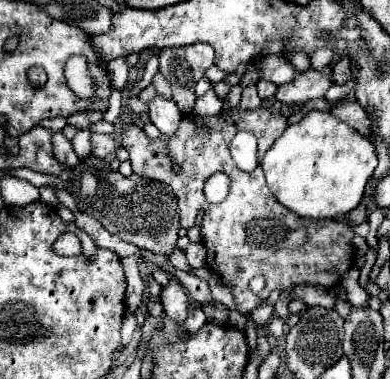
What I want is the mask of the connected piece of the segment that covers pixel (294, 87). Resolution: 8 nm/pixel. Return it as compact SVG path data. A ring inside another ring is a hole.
M325 66L323 70L309 68L305 72L295 72L295 78L289 84L281 84L275 98L283 104L301 106L301 102L309 102L315 98L325 98L325 92L333 84L331 80L333 68Z

